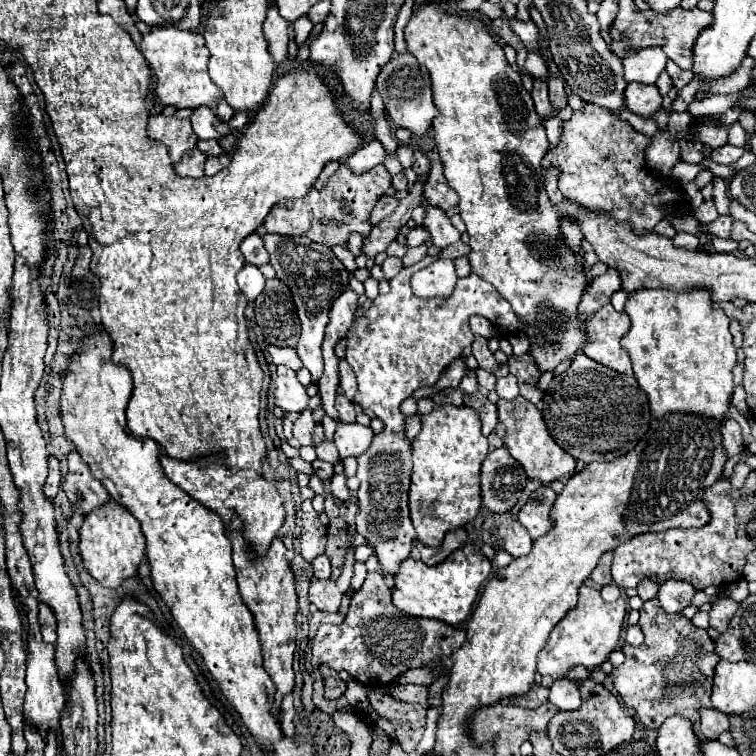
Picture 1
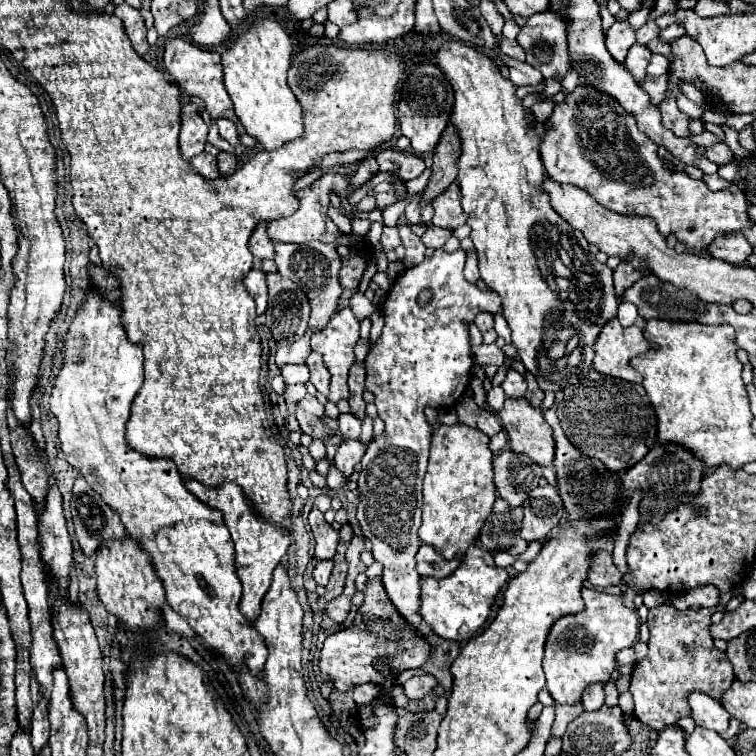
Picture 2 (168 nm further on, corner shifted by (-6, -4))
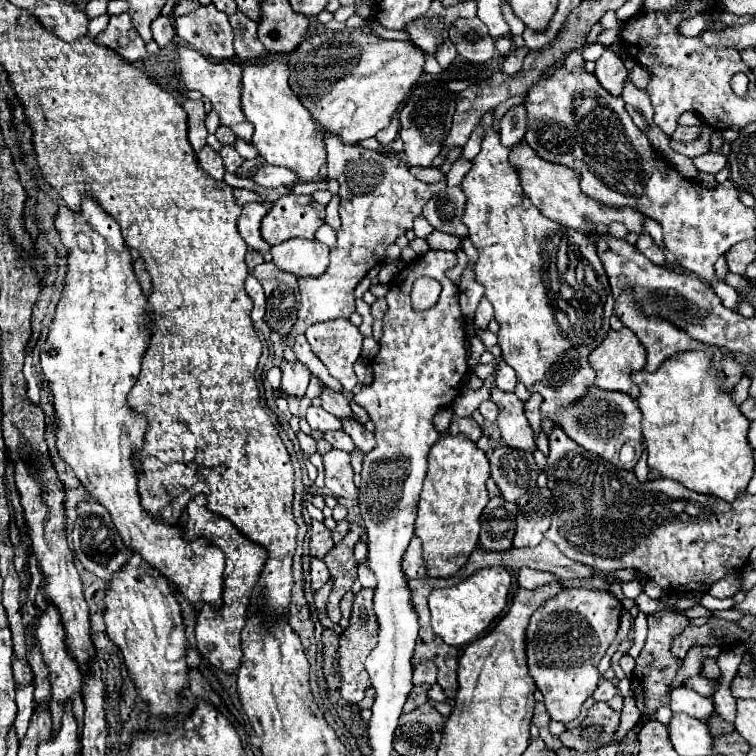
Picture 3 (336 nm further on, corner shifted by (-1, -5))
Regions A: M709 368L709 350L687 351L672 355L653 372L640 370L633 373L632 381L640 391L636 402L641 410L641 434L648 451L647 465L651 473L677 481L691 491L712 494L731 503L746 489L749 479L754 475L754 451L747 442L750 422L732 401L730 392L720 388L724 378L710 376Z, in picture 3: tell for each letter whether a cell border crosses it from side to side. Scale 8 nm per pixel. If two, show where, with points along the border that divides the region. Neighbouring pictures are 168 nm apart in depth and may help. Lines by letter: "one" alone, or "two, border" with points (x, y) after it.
A: one

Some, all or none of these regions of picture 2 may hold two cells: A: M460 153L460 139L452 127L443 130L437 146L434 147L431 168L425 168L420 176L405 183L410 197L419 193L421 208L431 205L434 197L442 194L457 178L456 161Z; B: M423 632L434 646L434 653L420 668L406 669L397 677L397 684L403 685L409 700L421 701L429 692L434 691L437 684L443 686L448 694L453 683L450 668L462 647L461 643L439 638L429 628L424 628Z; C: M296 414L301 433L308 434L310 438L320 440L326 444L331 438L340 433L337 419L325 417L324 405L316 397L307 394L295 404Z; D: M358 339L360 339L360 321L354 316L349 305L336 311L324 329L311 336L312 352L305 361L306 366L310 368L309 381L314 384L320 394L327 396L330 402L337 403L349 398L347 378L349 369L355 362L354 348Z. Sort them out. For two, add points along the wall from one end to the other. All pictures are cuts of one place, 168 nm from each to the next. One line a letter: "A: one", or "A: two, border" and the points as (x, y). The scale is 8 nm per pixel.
A: two, border (431, 168), (431, 174), (420, 193)
B: two, border (438, 683), (429, 674), (416, 674), (402, 684)
C: two, border (296, 409), (301, 408), (324, 417)
D: two, border (312, 349), (321, 355), (322, 361), (330, 374), (327, 397)

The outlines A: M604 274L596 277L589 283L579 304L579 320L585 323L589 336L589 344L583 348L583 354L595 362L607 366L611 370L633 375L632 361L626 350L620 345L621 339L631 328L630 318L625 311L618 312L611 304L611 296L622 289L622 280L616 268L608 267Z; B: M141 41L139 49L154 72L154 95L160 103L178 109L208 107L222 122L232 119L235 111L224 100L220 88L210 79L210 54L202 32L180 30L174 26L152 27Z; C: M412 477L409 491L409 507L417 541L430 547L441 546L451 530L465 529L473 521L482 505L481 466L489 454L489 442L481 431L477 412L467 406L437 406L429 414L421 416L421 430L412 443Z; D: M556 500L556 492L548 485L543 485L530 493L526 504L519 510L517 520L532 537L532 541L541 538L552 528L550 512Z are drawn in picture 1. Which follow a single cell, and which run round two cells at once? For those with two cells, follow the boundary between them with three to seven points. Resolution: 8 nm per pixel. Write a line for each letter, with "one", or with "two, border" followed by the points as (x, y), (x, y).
A: two, border (610, 303), (600, 307), (584, 322)
B: one
C: one
D: one

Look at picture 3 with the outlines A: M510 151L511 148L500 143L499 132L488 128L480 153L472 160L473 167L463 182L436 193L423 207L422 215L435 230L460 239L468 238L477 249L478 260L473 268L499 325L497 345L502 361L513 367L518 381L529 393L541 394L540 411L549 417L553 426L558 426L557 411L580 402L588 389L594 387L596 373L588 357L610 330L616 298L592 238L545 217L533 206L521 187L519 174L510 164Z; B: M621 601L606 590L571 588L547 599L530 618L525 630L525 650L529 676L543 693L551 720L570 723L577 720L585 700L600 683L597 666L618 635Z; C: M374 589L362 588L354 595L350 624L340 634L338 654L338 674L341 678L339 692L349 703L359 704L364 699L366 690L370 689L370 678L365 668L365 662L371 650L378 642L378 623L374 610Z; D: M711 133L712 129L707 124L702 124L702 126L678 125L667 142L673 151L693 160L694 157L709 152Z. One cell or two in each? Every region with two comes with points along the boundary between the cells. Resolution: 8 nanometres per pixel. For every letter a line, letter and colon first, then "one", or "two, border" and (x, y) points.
A: two, border (460, 184), (465, 196), (461, 220), (466, 227), (468, 237)
B: one
C: one
D: two, border (702, 126), (701, 135), (696, 139), (689, 141), (669, 139)

